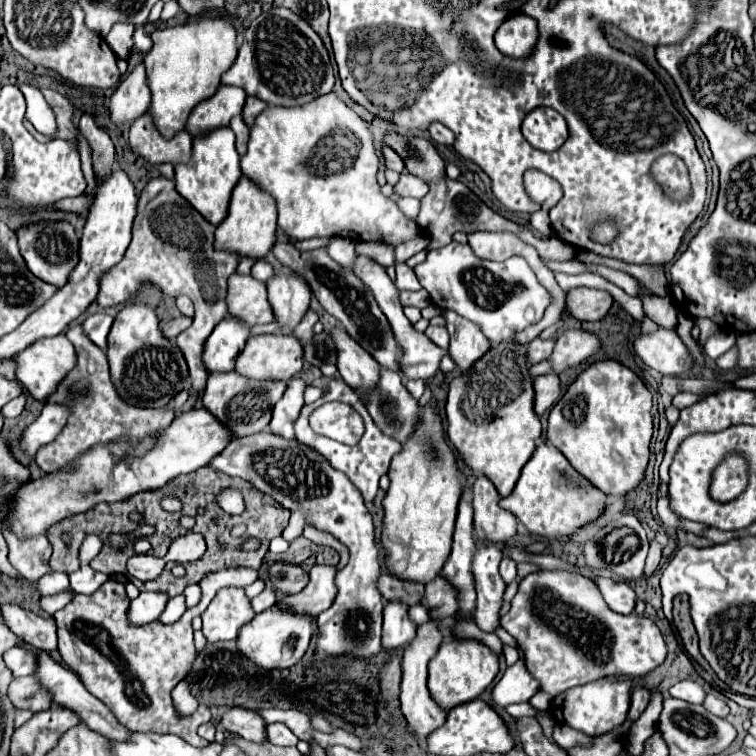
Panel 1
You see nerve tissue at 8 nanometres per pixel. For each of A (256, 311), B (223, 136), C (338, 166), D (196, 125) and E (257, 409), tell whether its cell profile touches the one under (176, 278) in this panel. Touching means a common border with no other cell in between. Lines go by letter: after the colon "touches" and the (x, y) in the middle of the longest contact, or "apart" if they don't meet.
A: touches (227, 292)
B: touches (191, 205)
C: apart
D: apart
E: touches (206, 383)

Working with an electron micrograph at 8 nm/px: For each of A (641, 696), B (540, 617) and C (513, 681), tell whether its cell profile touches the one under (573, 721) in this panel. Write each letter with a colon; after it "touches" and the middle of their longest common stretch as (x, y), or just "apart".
A: touches (629, 703)
B: touches (596, 680)
C: apart

